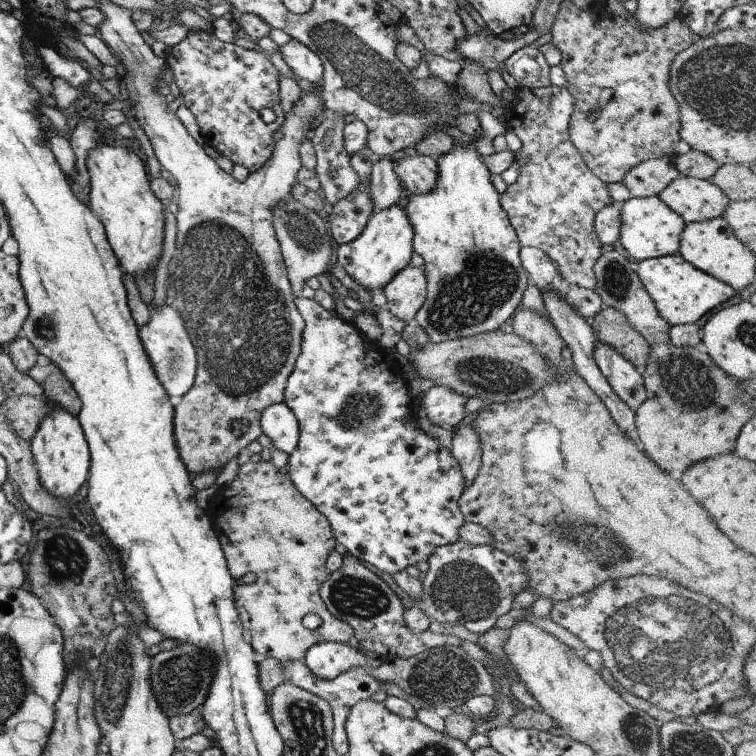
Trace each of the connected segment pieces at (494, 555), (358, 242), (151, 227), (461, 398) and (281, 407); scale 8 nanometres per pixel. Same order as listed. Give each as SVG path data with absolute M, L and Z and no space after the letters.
M464 541L437 548L427 560L428 570L422 583L422 609L432 621L462 624L474 634L484 634L495 626L500 616L514 607L515 596L528 586L526 564L493 545L473 545Z
M397 203L392 208L373 212L362 234L353 242L340 245L334 252L333 258L346 269L352 280L373 294L376 290L382 290L400 270L409 266L413 252L413 238L414 228L408 220L408 214Z
M101 141L94 149L91 149L87 153L87 158L85 159L85 168L87 169L87 174L89 177L89 208L92 210L93 214L102 222L102 225L105 229L105 234L107 235L108 243L110 247L113 249L114 255L116 259L120 262L121 270L124 274L131 275L134 279L138 275L143 275L147 273L150 269L154 271L158 260L161 258L161 253L163 251L163 239L165 238L165 214L164 202L158 200L156 196L154 196L152 190L150 189L150 183L148 181L148 174L146 174L146 166L145 166L145 158L141 154L134 154L131 149L123 146L109 146L104 141Z
M438 384L431 387L422 396L419 408L424 408L428 420L433 425L455 427L468 416L466 402L468 402L468 398L464 394L458 394L446 386Z
M274 403L263 410L261 428L275 448L289 455L297 449L300 436L299 424L286 403Z

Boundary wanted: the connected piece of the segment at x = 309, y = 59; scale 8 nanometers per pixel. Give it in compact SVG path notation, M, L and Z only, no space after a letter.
M291 38L288 44L281 47L281 54L297 78L320 86L324 70L320 58L313 51Z

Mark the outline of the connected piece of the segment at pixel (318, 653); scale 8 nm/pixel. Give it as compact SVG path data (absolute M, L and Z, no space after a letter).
M322 642L315 644L303 658L306 668L320 680L334 680L352 667L367 668L376 674L383 661L355 643Z

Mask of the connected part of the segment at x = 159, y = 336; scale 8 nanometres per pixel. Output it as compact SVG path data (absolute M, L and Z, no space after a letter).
M153 301L147 305L151 311L151 320L140 330L140 338L142 338L146 354L154 366L154 372L156 372L162 388L166 390L168 398L183 397L194 384L196 369L198 368L196 348L190 342L184 326L182 326L182 318L178 316L178 312L174 314L176 306L165 304L157 311L154 304Z

